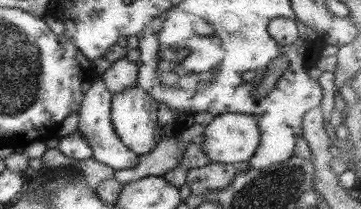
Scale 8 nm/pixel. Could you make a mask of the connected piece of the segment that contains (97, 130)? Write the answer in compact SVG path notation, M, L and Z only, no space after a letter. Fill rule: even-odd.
M93 75L91 86L83 94L78 110L78 123L75 131L84 138L91 151L91 158L104 163L113 170L130 169L137 164L138 155L134 155L118 139L110 119L111 93L105 88L101 76Z

